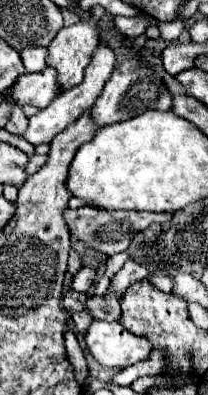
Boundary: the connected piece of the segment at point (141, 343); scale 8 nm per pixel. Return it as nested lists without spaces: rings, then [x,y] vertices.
[[[92,321],[84,341],[92,357],[104,367],[124,369],[136,361],[148,359],[152,353],[152,343],[148,339],[128,333],[120,323]]]

